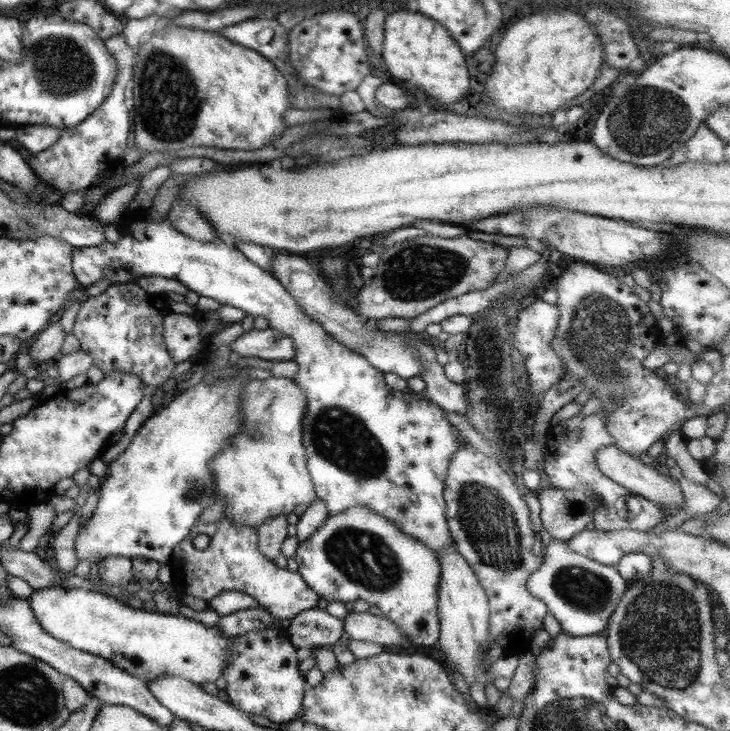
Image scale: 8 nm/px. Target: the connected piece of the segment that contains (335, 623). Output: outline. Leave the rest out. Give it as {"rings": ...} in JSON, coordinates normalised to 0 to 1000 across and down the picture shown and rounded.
{"rings":[[[433,830],[410,837],[399,847],[392,865],[400,881],[418,893],[429,884],[455,882],[466,877],[471,852],[467,845]]]}

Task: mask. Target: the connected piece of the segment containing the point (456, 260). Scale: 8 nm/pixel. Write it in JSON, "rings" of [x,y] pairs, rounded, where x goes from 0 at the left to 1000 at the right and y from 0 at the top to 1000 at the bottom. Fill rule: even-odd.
{"rings":[[[641,320],[622,326],[605,326],[599,321],[570,323],[562,328],[529,338],[522,345],[522,356],[512,365],[512,380],[490,399],[489,425],[493,432],[516,439],[521,435],[566,436],[600,416],[625,408],[630,402],[645,401],[671,393],[677,379],[693,367],[696,345],[684,335],[641,324]]]}

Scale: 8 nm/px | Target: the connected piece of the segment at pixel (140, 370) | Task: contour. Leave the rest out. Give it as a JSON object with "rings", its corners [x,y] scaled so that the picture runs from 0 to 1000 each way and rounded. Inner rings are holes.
{"rings":[[[186,386],[159,387],[134,405],[114,409],[100,458],[144,513],[153,508],[184,510],[197,528],[218,531],[237,514],[241,501],[223,460],[225,434],[234,427],[226,404],[203,401]]]}

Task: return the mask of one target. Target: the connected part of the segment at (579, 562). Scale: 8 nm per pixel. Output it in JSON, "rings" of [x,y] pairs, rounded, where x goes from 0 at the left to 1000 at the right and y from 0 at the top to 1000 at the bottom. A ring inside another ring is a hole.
{"rings":[[[756,737],[741,774],[727,784],[722,806],[748,826],[751,839],[764,848],[770,863],[784,870],[808,870],[819,869],[833,856],[836,843],[863,799],[844,776],[829,774],[784,754],[774,739]]]}

